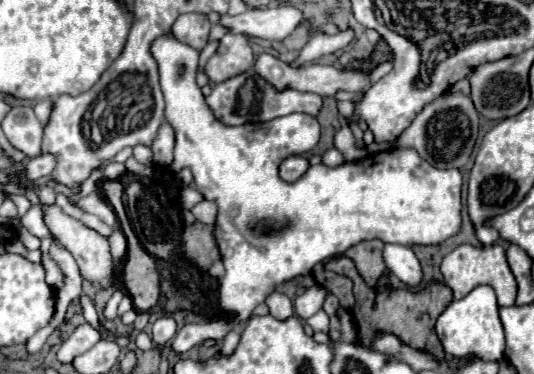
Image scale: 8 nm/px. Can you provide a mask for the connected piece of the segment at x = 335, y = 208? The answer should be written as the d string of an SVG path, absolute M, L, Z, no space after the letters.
M162 36L152 44L152 54L160 68L160 86L166 102L166 120L174 126L176 148L170 168L190 168L194 174L194 184L206 200L214 200L218 206L218 218L214 224L214 238L222 254L226 274L220 282L220 308L226 312L224 318L206 320L198 324L186 324L180 328L170 344L176 354L188 352L192 346L200 346L204 340L214 338L222 340L234 326L246 322L252 316L252 310L262 304L268 294L272 294L280 284L306 276L312 268L326 260L344 254L348 248L356 246L362 240L380 238L382 242L396 242L404 246L438 246L450 236L456 236L462 226L462 204L460 188L462 176L456 168L438 170L418 156L414 148L394 148L388 152L368 154L362 160L346 162L336 168L312 166L306 176L298 182L288 184L280 180L278 166L292 154L302 154L312 150L318 144L320 124L314 116L308 114L288 114L274 118L270 122L252 122L244 126L224 126L214 118L212 110L204 102L204 96L196 84L198 52L172 36Z

